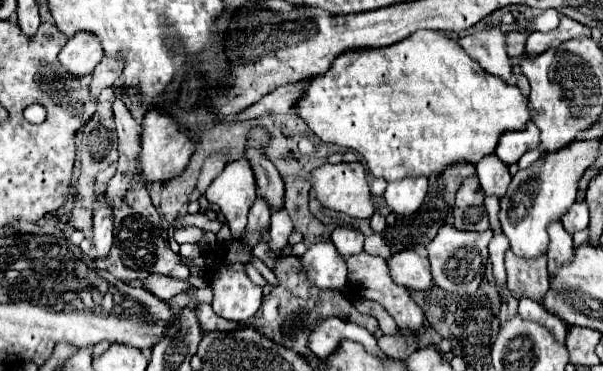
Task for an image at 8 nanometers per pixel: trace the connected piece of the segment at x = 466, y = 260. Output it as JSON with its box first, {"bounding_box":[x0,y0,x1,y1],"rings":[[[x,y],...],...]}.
{"bounding_box":[427,225,493,293],"rings":[[[443,225],[437,231],[437,237],[427,245],[427,259],[431,263],[431,275],[433,283],[443,289],[443,291],[453,291],[453,293],[475,293],[483,273],[485,273],[485,263],[487,263],[487,245],[493,237],[493,231],[487,229],[483,233],[473,233],[473,231],[459,231],[453,225]]]}

